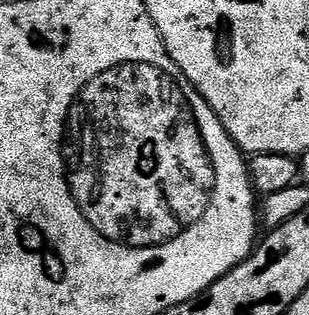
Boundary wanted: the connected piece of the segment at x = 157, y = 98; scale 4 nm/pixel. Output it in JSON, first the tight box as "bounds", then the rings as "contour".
{"bounds":[64,62,216,248],"contour":[[[123,62],[121,66],[110,68],[94,80],[90,80],[82,88],[82,92],[76,97],[76,101],[68,107],[68,121],[64,132],[64,161],[68,171],[68,183],[72,189],[74,200],[78,204],[80,211],[90,225],[104,238],[110,239],[123,246],[133,246],[134,248],[146,248],[147,246],[160,246],[163,242],[177,238],[186,228],[190,228],[198,220],[202,220],[202,212],[212,199],[212,189],[216,183],[216,173],[212,167],[210,156],[202,144],[202,136],[198,132],[198,124],[190,112],[188,102],[184,99],[184,91],[181,83],[173,75],[162,72],[150,64],[141,62]]]}

